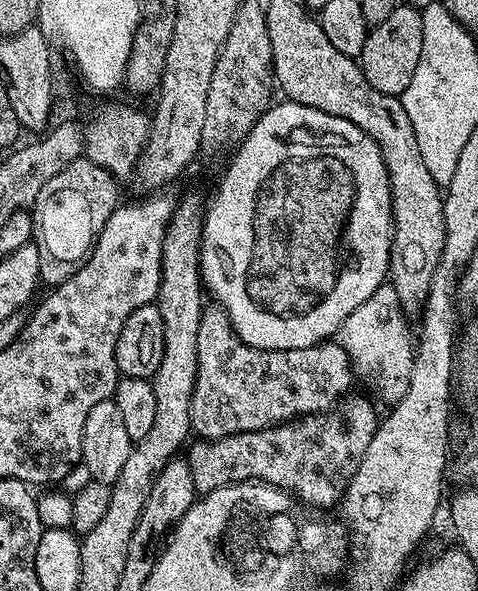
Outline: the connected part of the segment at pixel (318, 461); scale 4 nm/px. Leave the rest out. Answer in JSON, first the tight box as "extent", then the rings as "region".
{"extent":[188,399,380,507],"region":[[[354,399],[351,403],[346,402],[339,402],[336,410],[323,411],[317,415],[305,415],[303,419],[293,419],[290,423],[281,423],[268,429],[260,429],[252,433],[236,433],[232,437],[223,439],[191,442],[188,462],[195,492],[215,491],[227,487],[230,483],[257,481],[281,487],[295,500],[303,499],[310,507],[330,507],[333,503],[334,506],[341,504],[342,494],[348,489],[356,469],[360,469],[360,461],[364,461],[364,453],[368,453],[368,444],[372,442],[380,422],[380,415],[374,412],[374,407],[368,400]]]}

